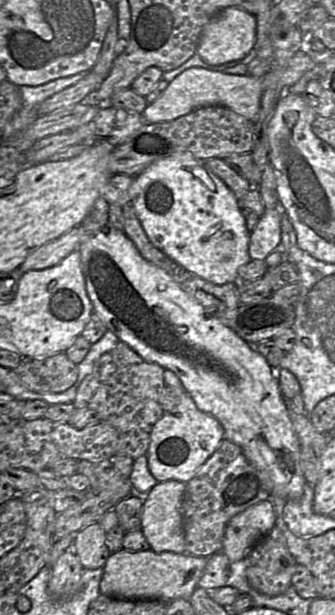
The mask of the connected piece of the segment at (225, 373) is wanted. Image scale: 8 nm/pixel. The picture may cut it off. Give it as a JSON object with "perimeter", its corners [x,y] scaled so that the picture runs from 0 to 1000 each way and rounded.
{"perimeter":[[[296,333],[239,364],[239,367],[254,372],[254,392],[233,402],[233,408],[242,415],[245,441],[254,450],[260,478],[275,491],[281,507],[301,517],[319,535],[337,540],[358,554],[382,559],[430,585],[469,590],[490,600],[513,602],[534,613],[552,636],[573,646],[588,663],[642,678],[669,694],[672,714],[684,714],[713,724],[737,745],[797,776],[806,784],[812,807],[833,807],[857,813],[896,810],[904,805],[913,787],[899,761],[896,719],[875,698],[860,663],[839,639],[833,620],[821,610],[821,600],[815,600],[767,567],[752,563],[764,559],[740,558],[699,537],[660,524],[654,517],[618,512],[612,509],[612,499],[552,475],[499,444],[430,421],[376,380],[328,366],[316,335],[319,333]]]}

